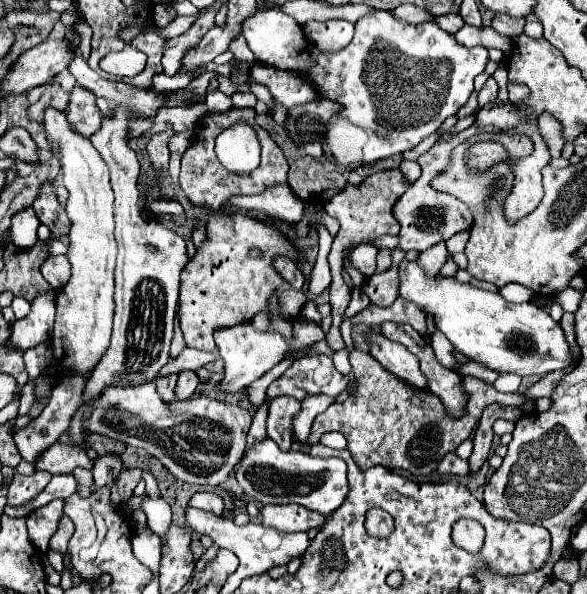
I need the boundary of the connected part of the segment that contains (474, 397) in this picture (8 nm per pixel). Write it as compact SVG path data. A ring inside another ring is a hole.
M352 350L350 364L358 382L356 394L340 404L332 404L326 412L316 416L308 444L316 444L326 432L342 432L348 440L348 450L360 470L384 464L392 470L408 470L414 476L428 476L436 470L444 454L456 450L456 446L470 436L482 416L482 410L488 404L498 402L504 406L514 406L524 414L536 410L534 400L526 398L520 392L502 394L494 390L492 384L486 384L474 376L464 376L462 386L468 394L466 412L462 414L462 418L450 418L442 400L430 400L432 396L426 396L426 392L418 392L414 390L414 386L406 386L402 380L394 378L394 374L382 370L382 366L378 366L370 354ZM426 398L430 400L430 408L426 408Z

